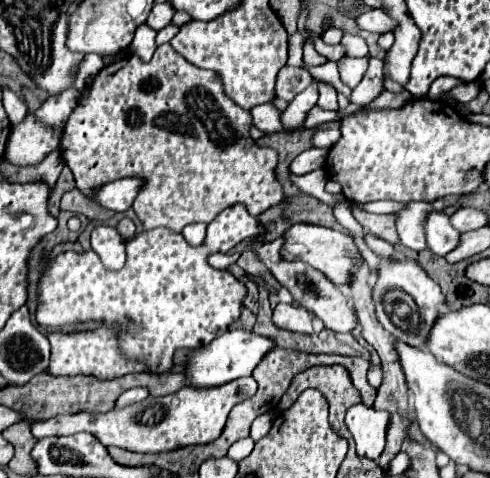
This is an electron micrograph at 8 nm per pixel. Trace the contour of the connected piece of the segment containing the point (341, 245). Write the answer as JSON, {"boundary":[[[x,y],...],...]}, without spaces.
{"boundary":[[[294,223],[282,237],[284,237],[284,245],[280,249],[280,257],[284,261],[304,261],[316,267],[318,271],[322,271],[336,285],[346,285],[350,281],[352,263],[360,259],[360,251],[356,249],[350,235],[322,227],[322,225]]]}

